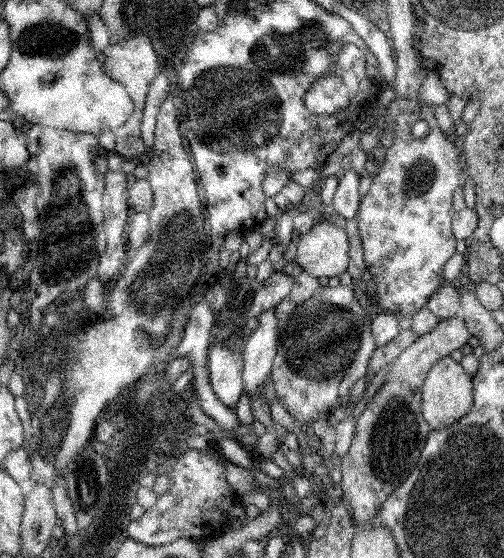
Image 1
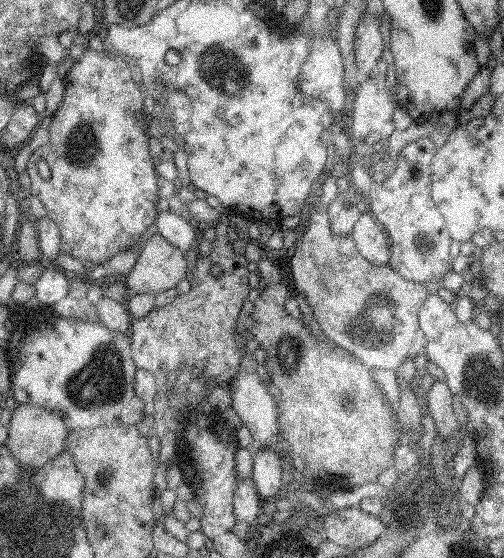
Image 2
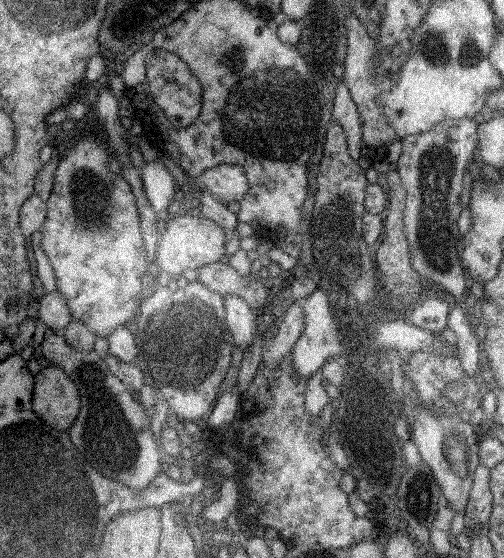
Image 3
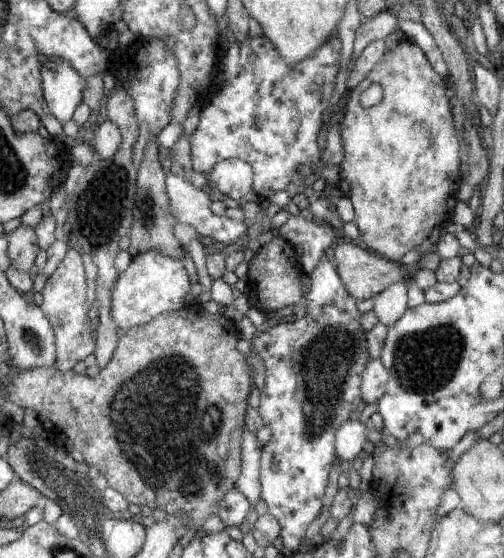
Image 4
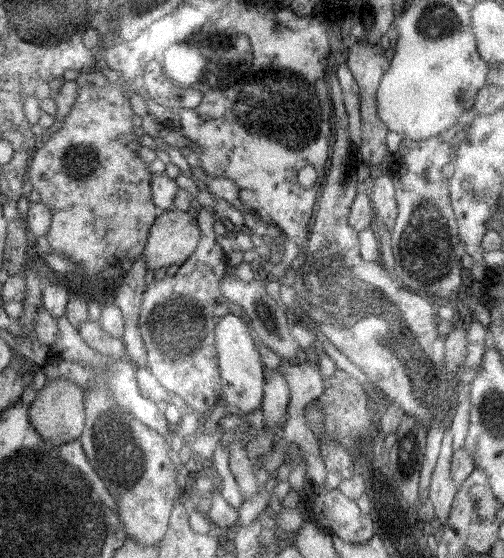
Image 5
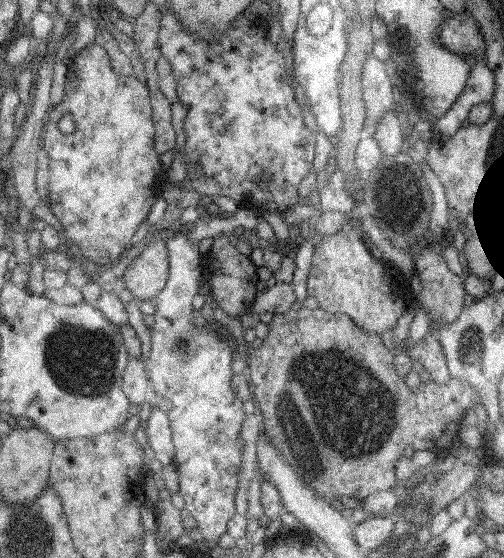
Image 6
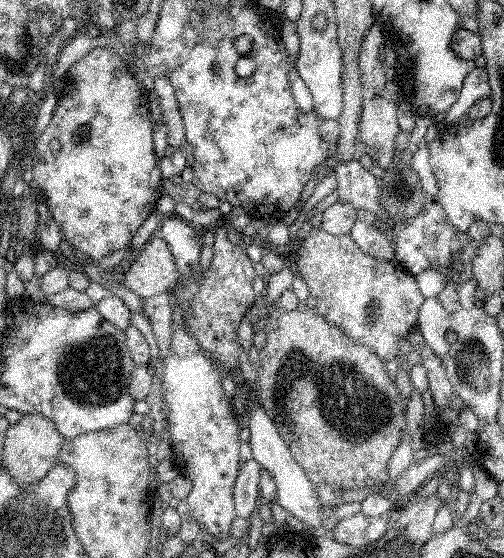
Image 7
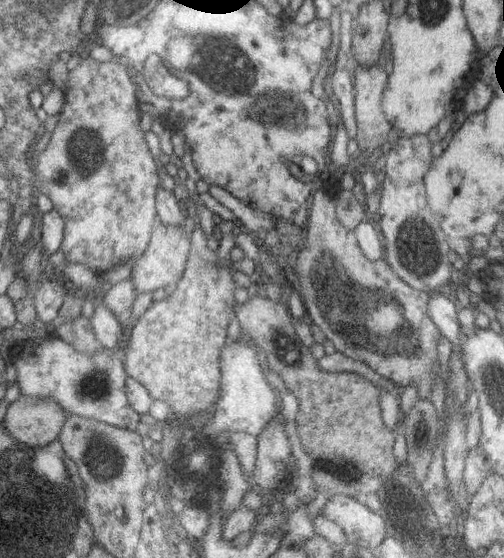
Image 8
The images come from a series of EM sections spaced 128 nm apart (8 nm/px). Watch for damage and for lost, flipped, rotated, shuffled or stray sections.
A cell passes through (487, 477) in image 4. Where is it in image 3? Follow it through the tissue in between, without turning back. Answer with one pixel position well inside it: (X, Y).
(57, 398)

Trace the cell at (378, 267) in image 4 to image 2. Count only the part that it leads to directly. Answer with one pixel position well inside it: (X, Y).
(160, 266)

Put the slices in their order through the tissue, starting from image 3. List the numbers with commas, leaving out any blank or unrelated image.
3, 1, 5, 8, 2, 7, 6, 4

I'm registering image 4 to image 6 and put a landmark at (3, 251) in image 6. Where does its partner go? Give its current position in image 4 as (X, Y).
(500, 251)

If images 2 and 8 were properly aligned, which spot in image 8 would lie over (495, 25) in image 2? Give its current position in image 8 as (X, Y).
(489, 16)

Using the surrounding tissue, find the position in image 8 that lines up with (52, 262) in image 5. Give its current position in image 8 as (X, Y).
(53, 269)

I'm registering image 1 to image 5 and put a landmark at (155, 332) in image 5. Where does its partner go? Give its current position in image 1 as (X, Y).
(340, 337)

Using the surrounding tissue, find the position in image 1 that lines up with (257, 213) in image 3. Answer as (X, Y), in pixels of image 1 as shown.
(253, 213)

